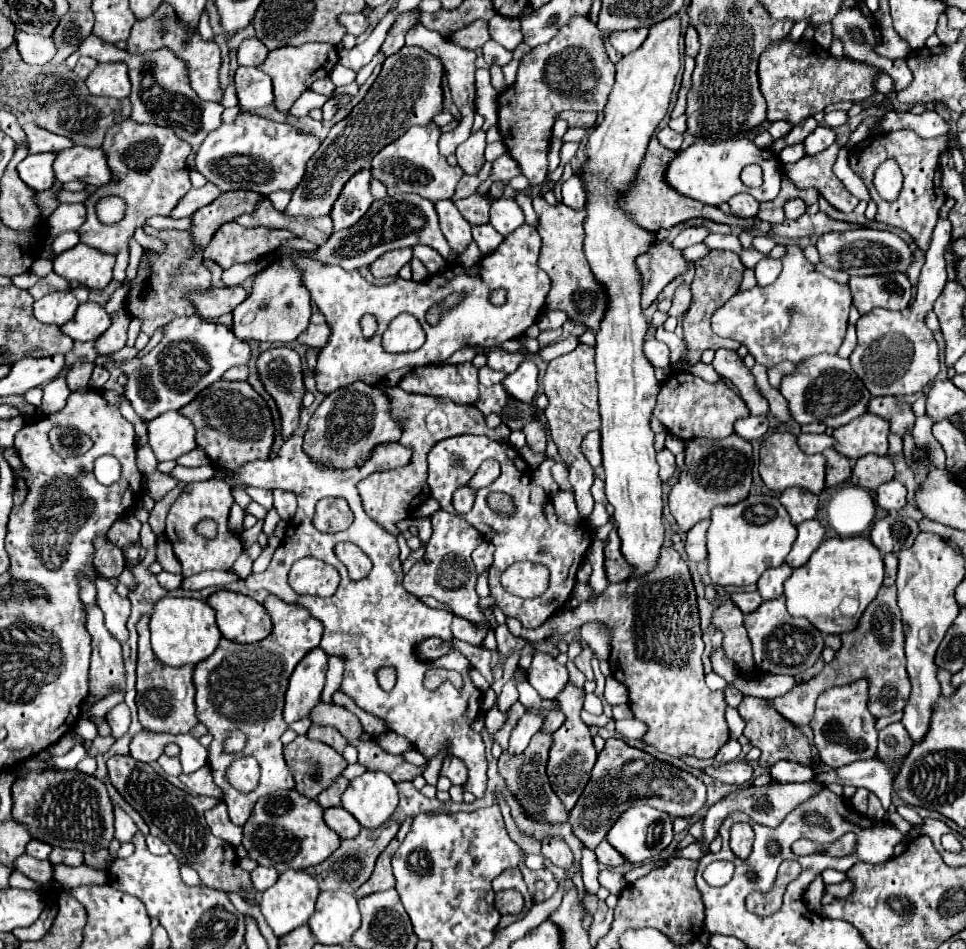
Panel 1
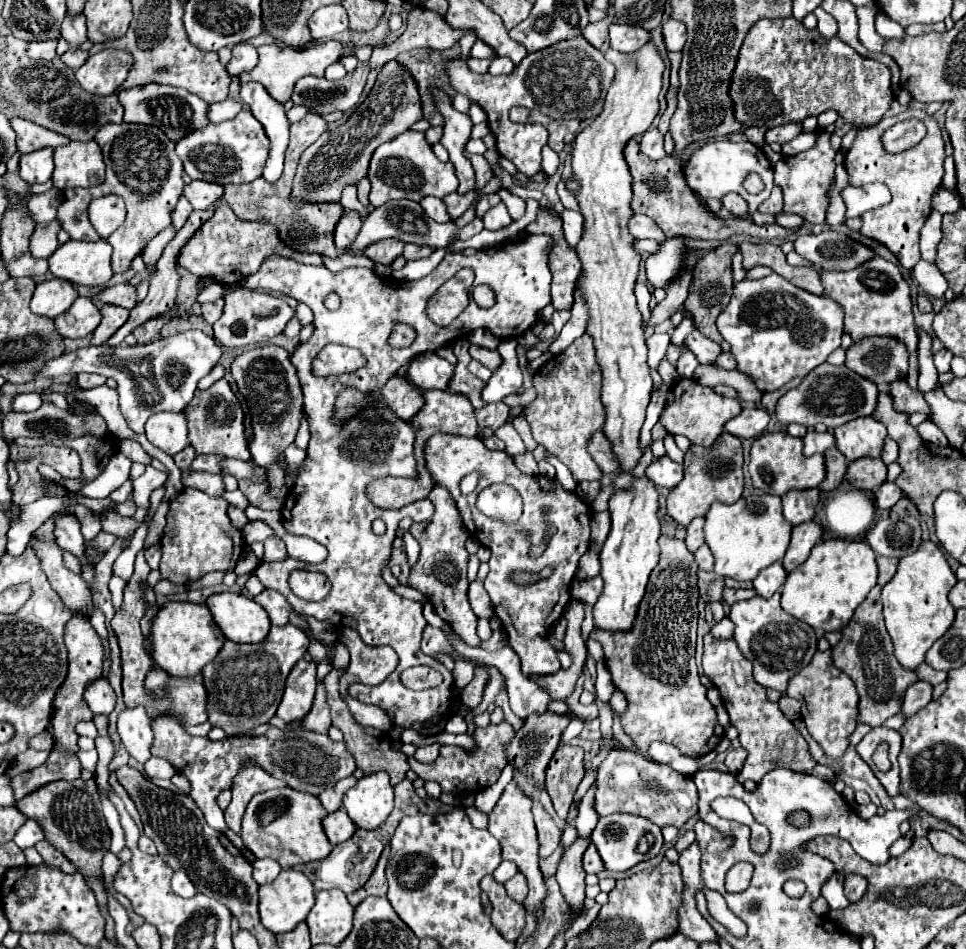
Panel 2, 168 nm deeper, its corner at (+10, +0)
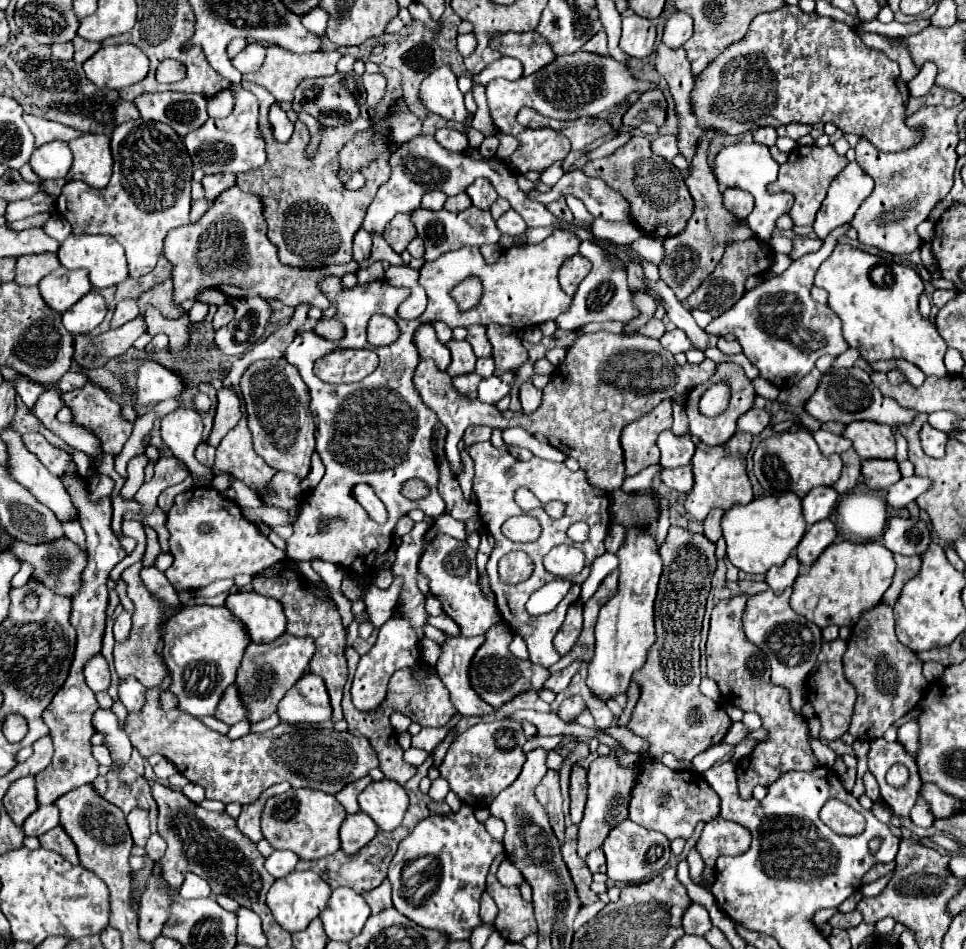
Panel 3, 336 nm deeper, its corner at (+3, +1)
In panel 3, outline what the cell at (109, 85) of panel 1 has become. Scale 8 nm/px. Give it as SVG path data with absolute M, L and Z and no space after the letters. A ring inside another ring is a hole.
M132 44L106 46L84 62L84 72L98 88L122 90L146 76L148 56Z

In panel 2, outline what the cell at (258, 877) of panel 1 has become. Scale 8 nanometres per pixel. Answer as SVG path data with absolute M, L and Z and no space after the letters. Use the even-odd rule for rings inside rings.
M255 859L253 861L253 879L259 883L259 885L265 885L265 883L271 883L279 873L281 873L281 865L273 859Z

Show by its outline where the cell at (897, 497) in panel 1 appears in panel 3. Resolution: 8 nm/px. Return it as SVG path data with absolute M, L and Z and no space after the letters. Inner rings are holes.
M918 476L900 478L896 484L892 484L886 490L886 502L892 508L904 508L906 504L914 502L922 492L926 492L928 488L930 488L928 478L918 478Z

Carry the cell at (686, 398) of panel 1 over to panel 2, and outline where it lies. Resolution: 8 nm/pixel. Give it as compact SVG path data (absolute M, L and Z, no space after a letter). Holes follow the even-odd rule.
M681 379L673 387L673 395L675 395L675 403L663 409L659 421L665 425L665 429L671 435L685 435L691 443L701 447L709 447L723 433L723 425L729 419L737 417L737 413L741 413L743 409L739 399L725 399L717 395L711 387L705 387L695 379Z

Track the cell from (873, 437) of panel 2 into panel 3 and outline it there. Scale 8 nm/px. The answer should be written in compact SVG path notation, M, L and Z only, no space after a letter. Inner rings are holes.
M852 422L842 432L844 438L852 440L852 448L862 460L868 458L894 458L894 432L886 424L876 422Z

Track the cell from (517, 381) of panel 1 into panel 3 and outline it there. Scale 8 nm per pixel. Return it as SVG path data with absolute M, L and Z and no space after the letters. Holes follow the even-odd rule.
M504 372L500 376L482 378L478 386L478 400L484 404L498 404L506 394L510 394L516 382L516 372Z

